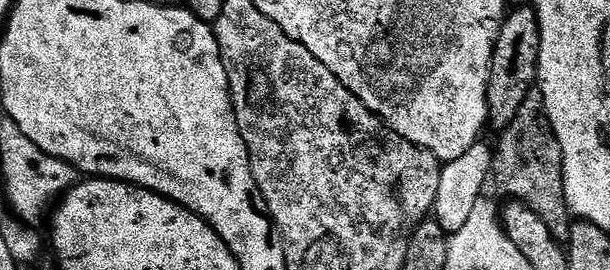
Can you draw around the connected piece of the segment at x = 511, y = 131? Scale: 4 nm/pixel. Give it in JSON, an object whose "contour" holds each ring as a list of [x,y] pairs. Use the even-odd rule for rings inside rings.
{"contour":[[[540,90],[527,93],[523,105],[519,105],[519,113],[515,113],[515,121],[500,132],[501,139],[495,143],[492,178],[509,194],[510,200],[527,205],[551,229],[557,239],[565,241],[569,237],[571,216],[565,205],[565,182],[563,181],[563,153],[559,141],[549,124],[545,112],[545,102]]]}

